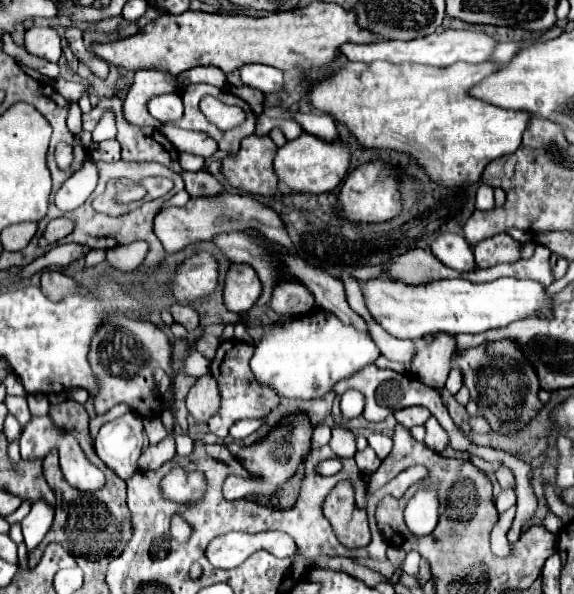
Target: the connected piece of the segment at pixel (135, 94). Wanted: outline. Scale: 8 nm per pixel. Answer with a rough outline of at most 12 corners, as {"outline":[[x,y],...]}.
{"outline":[[136,71],[124,99],[124,117],[136,127],[158,129],[146,103],[176,89],[172,75]]}

